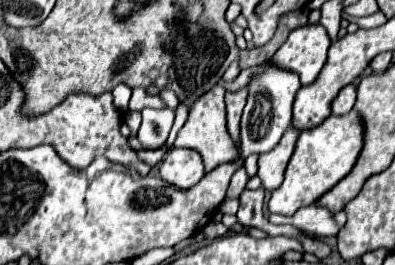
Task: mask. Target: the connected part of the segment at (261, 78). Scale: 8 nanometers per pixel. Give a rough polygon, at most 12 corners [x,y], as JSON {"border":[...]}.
{"border":[[257,67],[241,117],[241,151],[271,151],[291,125],[299,75]]}

